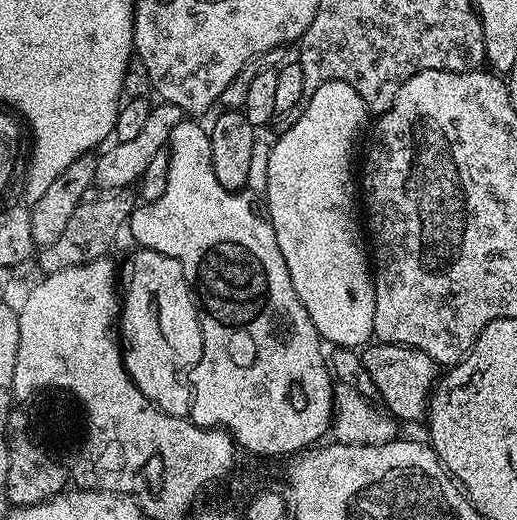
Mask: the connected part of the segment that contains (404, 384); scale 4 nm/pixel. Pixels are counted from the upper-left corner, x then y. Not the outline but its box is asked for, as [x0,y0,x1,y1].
[361,341,439,422]

